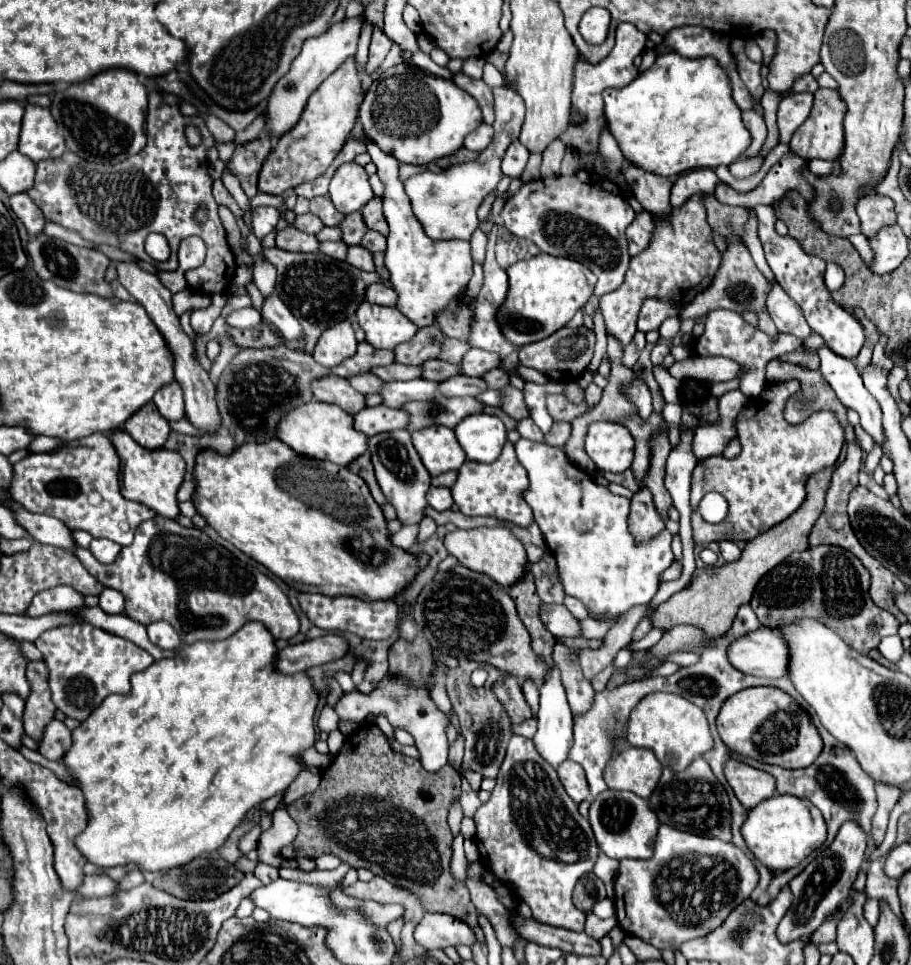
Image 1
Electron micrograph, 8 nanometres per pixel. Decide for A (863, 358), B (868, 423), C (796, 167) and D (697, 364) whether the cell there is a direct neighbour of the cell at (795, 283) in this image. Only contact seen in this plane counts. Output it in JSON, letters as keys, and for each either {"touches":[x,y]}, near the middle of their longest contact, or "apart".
{"A":{"touches":[859,351]},"B":{"touches":[836,353]},"C":{"touches":[762,203]},"D":"apart"}

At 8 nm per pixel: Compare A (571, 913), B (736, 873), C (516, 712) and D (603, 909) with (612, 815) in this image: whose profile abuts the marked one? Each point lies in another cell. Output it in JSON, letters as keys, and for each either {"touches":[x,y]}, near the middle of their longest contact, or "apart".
{"A":{"touches":[593,834]},"B":{"touches":[652,849]},"C":"apart","D":"apart"}

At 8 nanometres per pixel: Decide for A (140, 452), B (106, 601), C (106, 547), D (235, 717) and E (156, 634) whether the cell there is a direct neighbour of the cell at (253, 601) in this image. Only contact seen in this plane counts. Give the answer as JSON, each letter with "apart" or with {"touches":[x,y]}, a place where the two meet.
{"A":{"touches":[165,516]},"B":{"touches":[121,595]},"C":{"touches":[101,561]},"D":{"touches":[234,632]},"E":{"touches":[171,625]}}

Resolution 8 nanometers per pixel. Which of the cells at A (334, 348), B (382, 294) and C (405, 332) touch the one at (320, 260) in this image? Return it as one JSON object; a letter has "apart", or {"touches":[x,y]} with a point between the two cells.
{"A":{"touches":[332,325]},"B":{"touches":[373,284]},"C":{"touches":[357,308]}}

